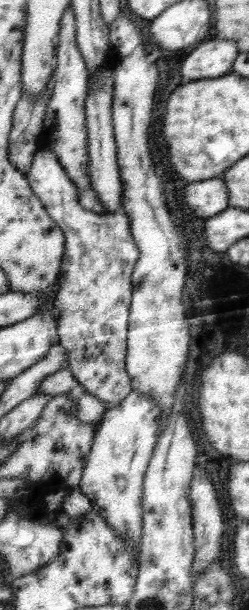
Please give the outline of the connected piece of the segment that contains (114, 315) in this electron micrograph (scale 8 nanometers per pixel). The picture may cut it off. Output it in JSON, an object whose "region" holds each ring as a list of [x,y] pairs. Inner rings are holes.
{"region":[[[41,149],[30,172],[26,173],[31,187],[46,204],[50,216],[68,236],[67,255],[62,265],[62,287],[58,291],[55,305],[62,308],[62,319],[58,342],[68,348],[70,354],[70,370],[77,376],[79,388],[96,395],[106,402],[106,409],[120,406],[134,391],[132,377],[125,367],[128,357],[129,311],[131,291],[134,291],[131,274],[141,256],[140,249],[133,239],[132,220],[124,211],[116,211],[108,215],[98,215],[81,206],[80,189],[73,183],[72,177],[61,162],[60,156],[54,152]]]}

